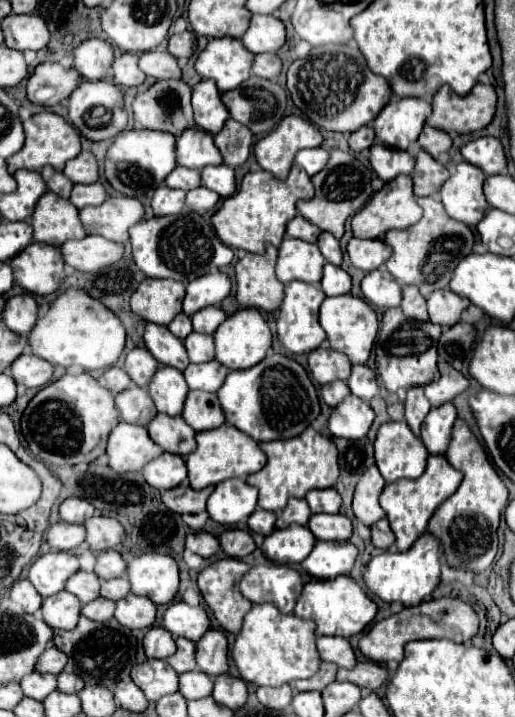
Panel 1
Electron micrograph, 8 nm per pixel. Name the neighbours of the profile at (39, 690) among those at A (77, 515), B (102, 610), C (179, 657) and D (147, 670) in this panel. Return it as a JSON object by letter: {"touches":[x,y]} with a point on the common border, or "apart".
{"A":"apart","B":"apart","C":"apart","D":"apart"}

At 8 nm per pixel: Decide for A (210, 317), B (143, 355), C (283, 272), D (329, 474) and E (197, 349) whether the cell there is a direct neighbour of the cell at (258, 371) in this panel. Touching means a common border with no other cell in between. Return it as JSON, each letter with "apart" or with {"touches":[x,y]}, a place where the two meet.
{"A":"apart","B":"apart","C":"apart","D":{"touches":[284,438]},"E":"apart"}

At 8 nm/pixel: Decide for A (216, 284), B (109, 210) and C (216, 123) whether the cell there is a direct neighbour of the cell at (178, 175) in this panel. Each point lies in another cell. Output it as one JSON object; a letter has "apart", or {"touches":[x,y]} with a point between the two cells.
{"A":"apart","B":"apart","C":"apart"}

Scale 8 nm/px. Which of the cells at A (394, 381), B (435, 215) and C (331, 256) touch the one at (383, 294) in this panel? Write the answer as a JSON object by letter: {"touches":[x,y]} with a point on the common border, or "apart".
{"A":{"touches":[390,307]},"B":{"touches":[393,275]},"C":"apart"}

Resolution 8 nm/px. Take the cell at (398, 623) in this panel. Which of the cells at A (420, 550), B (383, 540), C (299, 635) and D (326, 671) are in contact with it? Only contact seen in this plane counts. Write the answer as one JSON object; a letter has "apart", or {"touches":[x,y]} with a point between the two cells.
{"A":{"touches":[418,604]},"B":"apart","C":"apart","D":"apart"}

